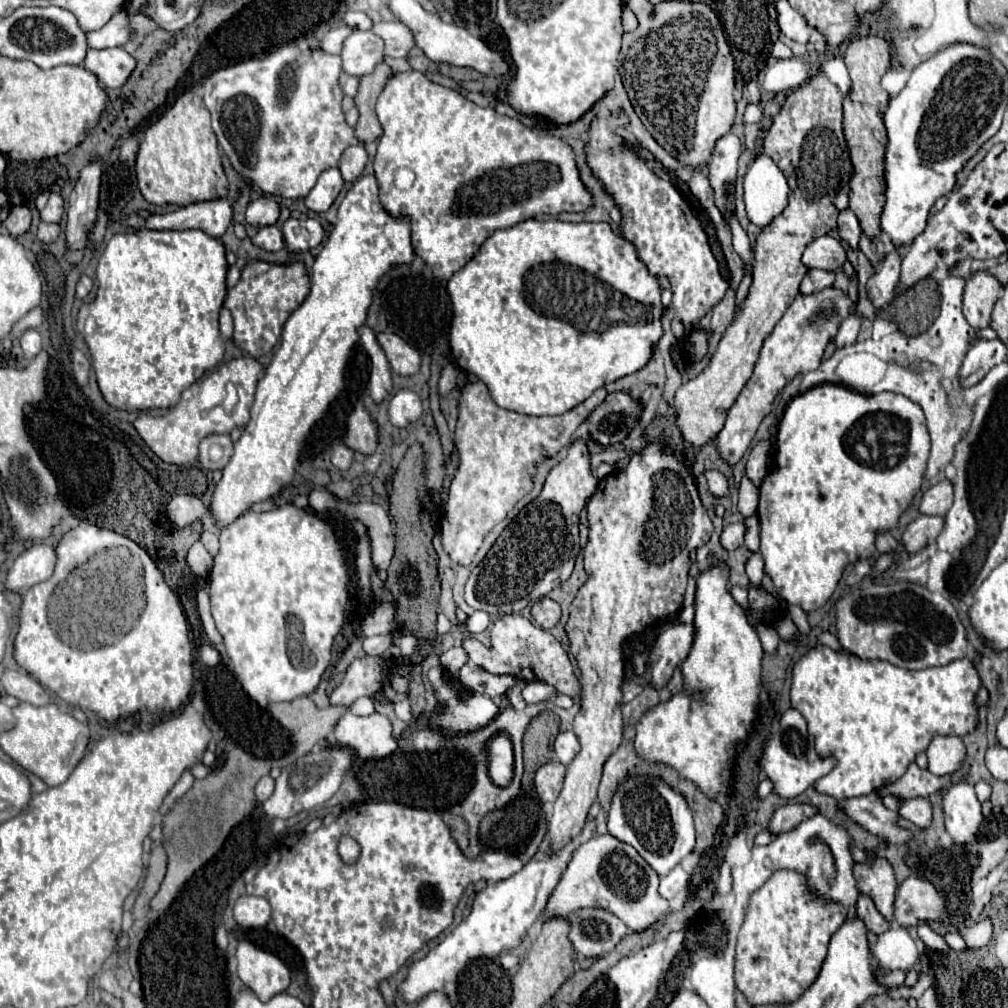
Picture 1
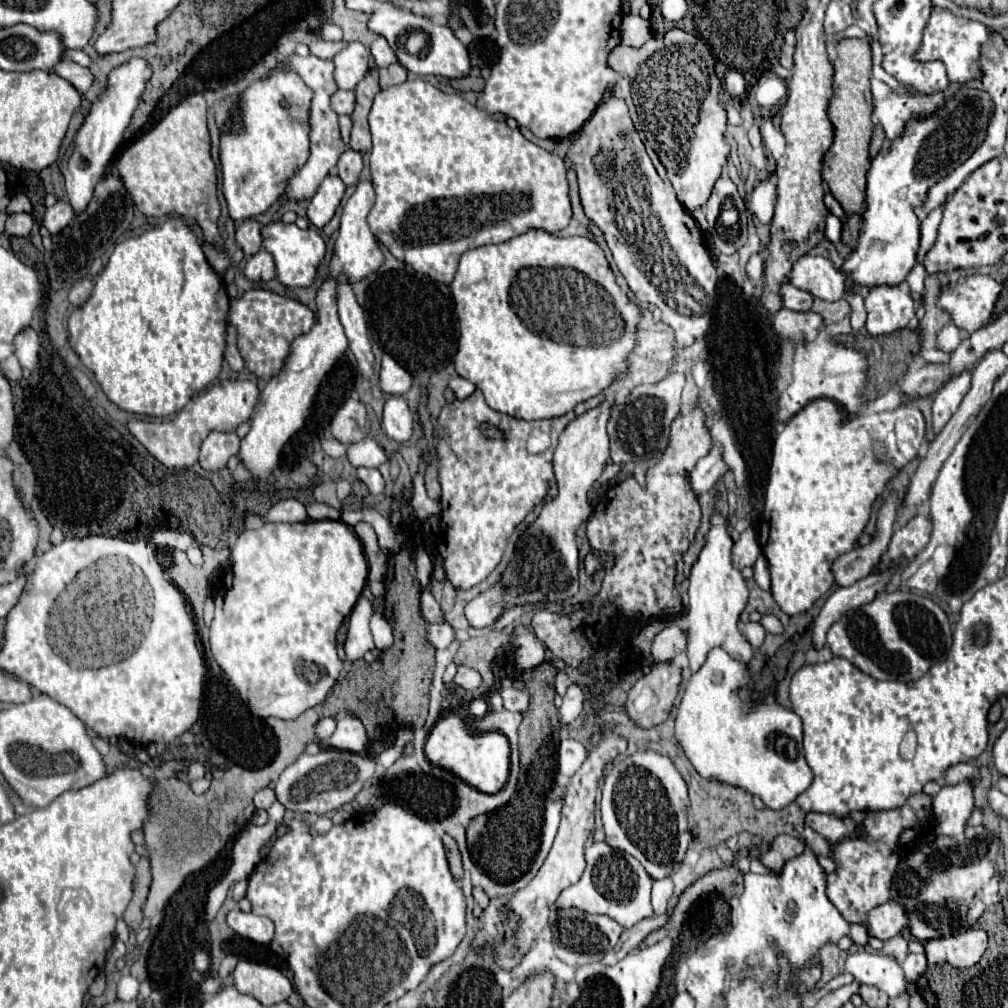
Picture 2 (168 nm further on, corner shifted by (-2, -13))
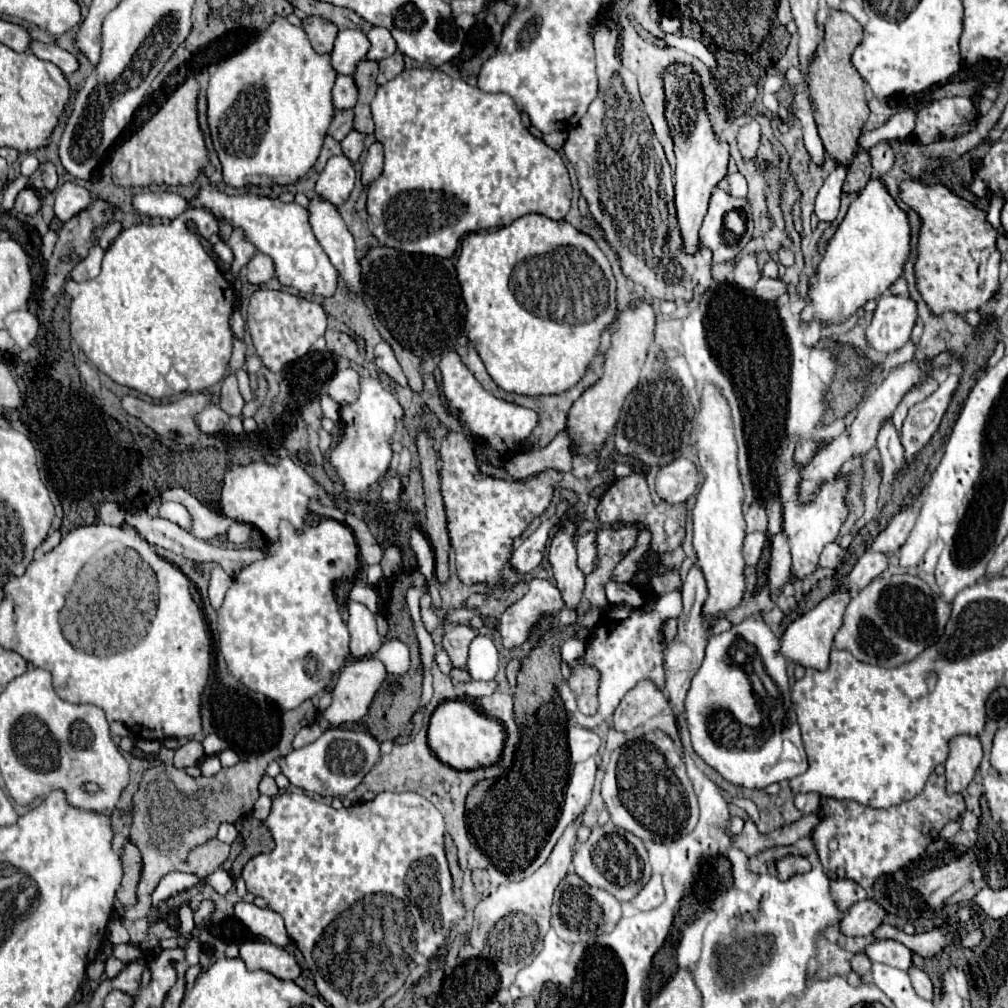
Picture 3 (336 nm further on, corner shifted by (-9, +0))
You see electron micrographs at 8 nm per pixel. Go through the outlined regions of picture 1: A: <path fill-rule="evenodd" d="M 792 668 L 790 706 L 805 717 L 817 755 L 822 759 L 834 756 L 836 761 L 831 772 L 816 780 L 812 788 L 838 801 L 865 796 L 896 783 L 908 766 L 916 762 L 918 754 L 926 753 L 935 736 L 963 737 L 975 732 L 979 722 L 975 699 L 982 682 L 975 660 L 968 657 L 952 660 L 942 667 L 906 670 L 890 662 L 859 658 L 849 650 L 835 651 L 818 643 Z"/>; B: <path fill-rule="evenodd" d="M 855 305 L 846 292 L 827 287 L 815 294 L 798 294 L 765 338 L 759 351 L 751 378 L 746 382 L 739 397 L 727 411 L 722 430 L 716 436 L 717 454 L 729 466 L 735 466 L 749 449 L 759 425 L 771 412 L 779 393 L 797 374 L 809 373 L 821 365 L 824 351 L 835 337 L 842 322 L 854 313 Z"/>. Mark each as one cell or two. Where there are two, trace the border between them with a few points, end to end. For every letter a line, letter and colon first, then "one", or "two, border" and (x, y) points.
A: one
B: one

